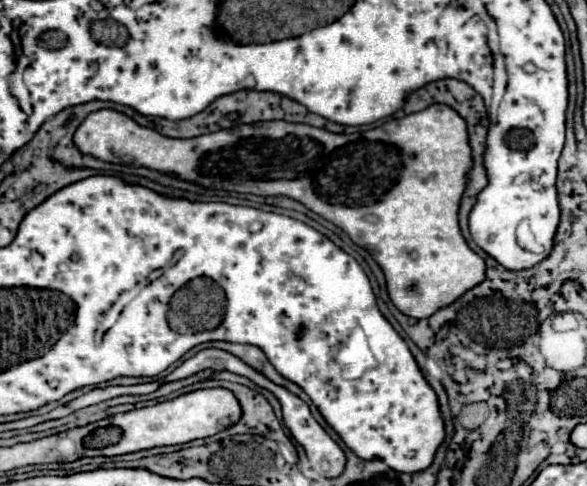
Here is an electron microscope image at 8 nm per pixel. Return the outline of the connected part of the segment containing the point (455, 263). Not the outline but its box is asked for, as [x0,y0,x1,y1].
[73,105,485,317]

